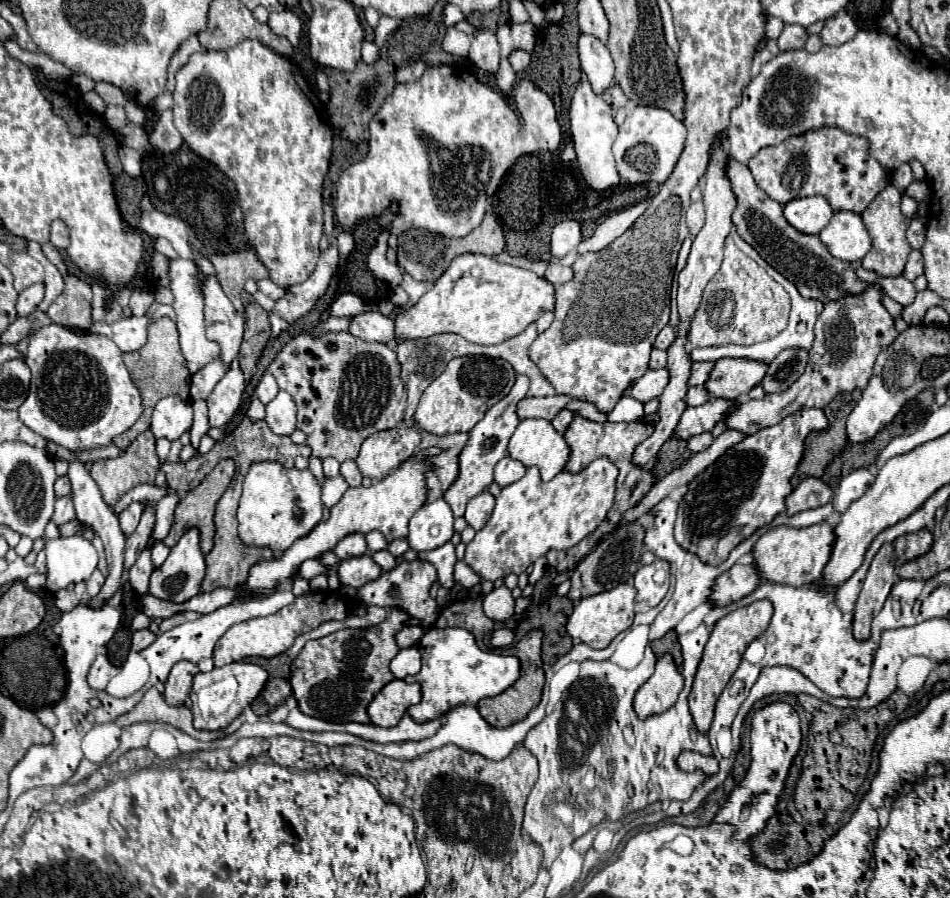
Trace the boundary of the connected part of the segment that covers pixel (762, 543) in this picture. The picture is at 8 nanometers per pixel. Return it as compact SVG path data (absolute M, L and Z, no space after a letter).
M817 523L811 527L795 529L795 527L777 527L767 531L757 545L753 547L753 557L757 567L761 569L761 577L773 583L785 585L809 585L823 577L823 569L831 557L835 543L835 531L829 523Z

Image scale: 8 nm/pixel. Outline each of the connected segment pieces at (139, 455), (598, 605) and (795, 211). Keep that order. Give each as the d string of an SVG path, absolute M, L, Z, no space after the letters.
M145 431L125 449L125 453L121 457L109 459L109 461L95 461L91 467L91 477L99 485L103 501L109 507L113 507L119 501L119 497L125 495L129 489L133 489L135 485L155 483L157 471L159 471L159 457L155 453L155 437L153 437L153 433Z
M619 583L617 587L609 589L609 591L603 591L603 593L597 593L593 597L587 597L587 599L581 599L569 621L567 621L567 633L575 639L575 641L581 641L581 643L587 643L591 645L593 649L605 649L621 631L629 629L633 625L633 605L635 605L635 587L627 585L627 583Z
M813 195L785 205L785 219L801 233L817 235L833 217L833 209L825 197Z

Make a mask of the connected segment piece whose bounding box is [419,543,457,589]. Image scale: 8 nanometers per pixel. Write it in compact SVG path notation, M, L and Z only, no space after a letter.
M445 543L441 545L441 549L435 549L435 551L427 551L427 553L419 553L419 559L421 561L429 561L437 567L437 573L439 573L439 581L443 587L451 589L453 587L453 565L457 561L455 557L455 545L453 543Z

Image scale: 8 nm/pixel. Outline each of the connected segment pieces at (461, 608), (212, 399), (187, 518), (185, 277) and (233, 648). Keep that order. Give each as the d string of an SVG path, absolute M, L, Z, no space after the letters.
M465 599L465 601L455 601L449 607L445 607L439 613L439 619L435 623L437 627L461 627L469 629L477 641L477 645L483 651L488 648L484 646L483 635L493 629L493 621L483 613L481 599Z
M237 363L229 367L225 377L217 383L213 393L207 397L209 403L209 425L225 427L241 407L241 397L245 391L243 371Z
M223 459L223 461L217 463L217 467L215 467L195 489L191 489L191 491L177 503L173 527L171 527L169 535L163 539L163 543L165 543L167 547L173 547L173 545L179 541L179 537L181 537L187 529L191 529L193 525L197 525L197 529L201 529L201 549L203 549L203 553L207 555L207 553L213 549L213 537L215 537L213 515L215 515L215 505L217 505L217 501L221 499L223 491L229 487L233 475L235 475L235 463L233 463L231 459Z
M169 259L169 289L175 297L173 307L177 313L177 329L181 337L181 351L187 359L187 367L191 373L207 365L209 361L217 359L217 345L205 337L205 321L203 321L203 297L201 297L201 275L197 273L197 267L189 259Z
M307 593L301 595L293 601L293 605L287 605L285 609L267 615L267 617L259 617L259 619L249 619L243 623L233 625L215 645L215 667L233 663L233 661L241 661L245 657L275 657L283 651L287 651L293 641L301 635L307 633L311 629L317 629L321 623L325 621L345 621L351 615L347 603L343 601L343 597L339 597L337 593Z

